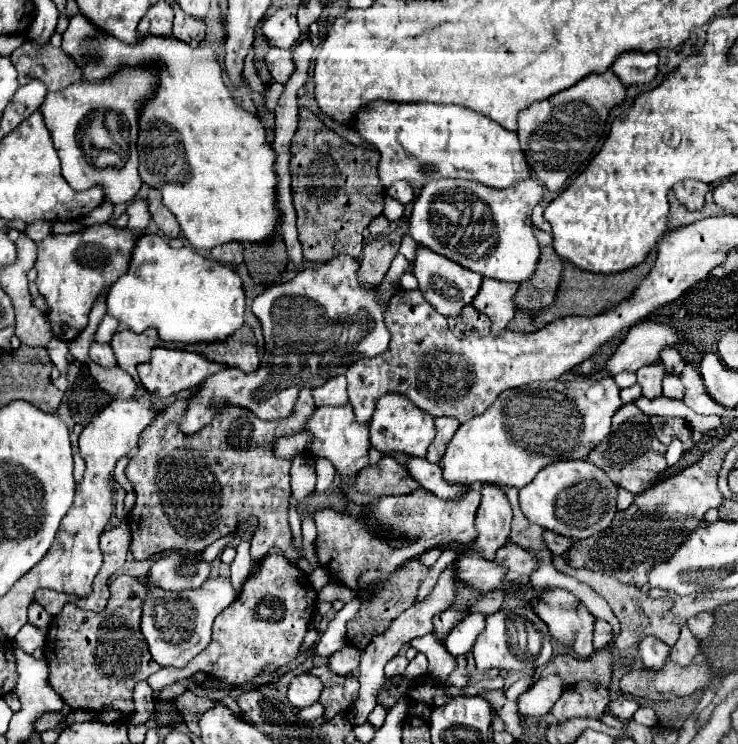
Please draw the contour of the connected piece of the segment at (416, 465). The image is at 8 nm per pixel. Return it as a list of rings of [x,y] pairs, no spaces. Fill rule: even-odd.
[[[408,457],[404,467],[420,483],[420,487],[428,489],[440,499],[458,499],[468,491],[468,487],[462,487],[462,485],[448,485],[442,479],[440,465],[430,463],[426,457]]]

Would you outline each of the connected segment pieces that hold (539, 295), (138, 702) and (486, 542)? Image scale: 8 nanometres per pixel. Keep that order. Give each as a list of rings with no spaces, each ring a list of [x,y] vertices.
[[[534,227],[536,239],[540,243],[540,261],[536,265],[536,273],[532,281],[520,285],[516,293],[516,305],[522,309],[544,309],[554,303],[554,295],[558,289],[562,259],[556,255],[552,247],[552,235]]]
[[[140,681],[140,685],[136,685],[134,689],[134,713],[128,717],[128,723],[144,723],[155,711],[155,703],[153,696],[154,691],[148,685],[148,681]]]
[[[484,485],[480,509],[476,513],[478,537],[476,541],[472,541],[470,547],[460,553],[484,553],[484,557],[492,561],[496,549],[508,543],[510,519],[512,507],[506,493],[502,489],[496,489],[494,485]]]

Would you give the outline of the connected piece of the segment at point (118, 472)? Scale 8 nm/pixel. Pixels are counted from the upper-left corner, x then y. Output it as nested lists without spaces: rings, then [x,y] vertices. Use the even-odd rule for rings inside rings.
[[[122,457],[120,461],[118,461],[118,465],[116,465],[116,469],[114,469],[114,477],[116,477],[116,481],[118,481],[118,485],[124,489],[124,491],[132,491],[132,483],[126,479],[126,475],[124,475],[124,471],[126,471],[126,465],[128,465],[128,457]]]

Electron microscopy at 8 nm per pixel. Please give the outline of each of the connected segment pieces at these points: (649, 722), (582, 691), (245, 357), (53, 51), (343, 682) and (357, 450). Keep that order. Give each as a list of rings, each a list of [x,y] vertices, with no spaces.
[[[640,707],[636,713],[634,713],[634,717],[632,717],[636,723],[640,723],[640,725],[646,725],[646,727],[654,727],[656,725],[656,715],[654,715],[654,711],[650,709],[650,707]]]
[[[580,683],[568,687],[550,713],[556,717],[556,721],[570,721],[578,717],[600,719],[608,701],[610,693],[606,687],[600,685],[596,691],[592,683]]]
[[[246,323],[232,337],[228,337],[228,341],[210,343],[210,347],[200,353],[212,361],[220,361],[244,373],[252,373],[260,367],[260,355],[256,349],[254,333]]]
[[[24,41],[24,45],[10,55],[10,61],[18,71],[20,85],[26,85],[30,79],[42,79],[48,91],[60,91],[66,85],[82,79],[80,69],[66,57],[66,53],[50,43],[36,45],[32,41]]]
[[[327,665],[313,667],[309,673],[320,678],[324,683],[320,703],[326,707],[324,717],[334,717],[338,711],[350,709],[352,701],[358,695],[358,681],[354,677],[340,677],[329,673]]]
[[[350,403],[344,407],[318,407],[316,413],[308,419],[304,431],[314,435],[314,443],[308,447],[314,453],[314,457],[330,459],[336,471],[346,479],[354,479],[356,473],[368,465],[368,425],[356,421]]]

